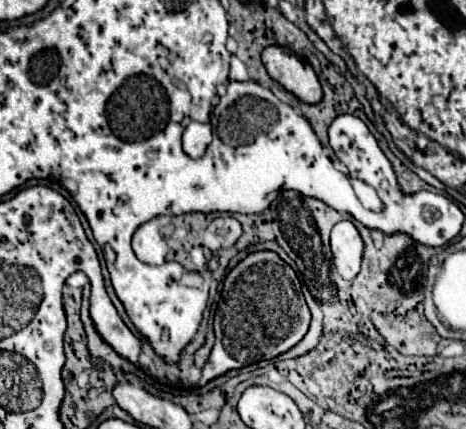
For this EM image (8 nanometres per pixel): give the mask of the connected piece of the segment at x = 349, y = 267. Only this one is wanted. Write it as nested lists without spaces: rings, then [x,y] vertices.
[[[339,221],[331,231],[333,263],[343,279],[353,279],[361,269],[363,239],[351,221]]]

